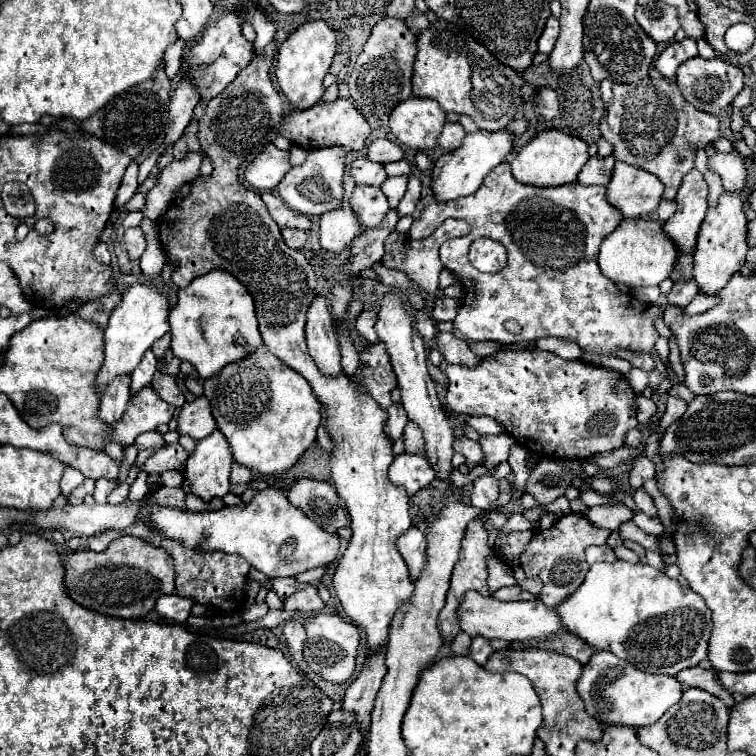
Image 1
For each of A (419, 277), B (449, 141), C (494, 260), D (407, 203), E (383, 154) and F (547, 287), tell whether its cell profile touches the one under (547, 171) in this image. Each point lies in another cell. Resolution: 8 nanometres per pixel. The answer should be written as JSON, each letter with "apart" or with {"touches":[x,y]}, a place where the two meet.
{"A":"apart","B":"apart","C":"apart","D":"apart","E":"apart","F":{"touches":[534,184]}}

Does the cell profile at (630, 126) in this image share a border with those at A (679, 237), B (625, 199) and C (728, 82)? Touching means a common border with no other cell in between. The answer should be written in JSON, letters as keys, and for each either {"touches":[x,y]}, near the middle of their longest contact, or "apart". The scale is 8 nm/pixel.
{"A":{"touches":[680,184]},"B":{"touches":[644,171]},"C":{"touches":[693,105]}}

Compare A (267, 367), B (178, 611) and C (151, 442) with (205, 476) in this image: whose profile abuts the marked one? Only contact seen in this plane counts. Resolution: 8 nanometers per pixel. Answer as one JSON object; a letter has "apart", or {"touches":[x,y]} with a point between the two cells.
{"A":{"touches":[227,442]},"B":"apart","C":"apart"}

